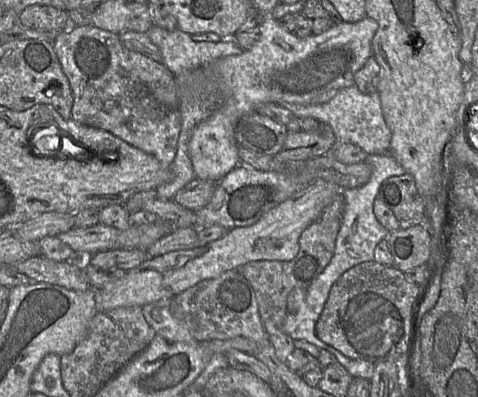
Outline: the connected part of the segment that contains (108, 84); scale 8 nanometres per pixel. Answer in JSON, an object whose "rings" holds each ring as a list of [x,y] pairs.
{"rings":[[[93,24],[69,27],[52,44],[73,93],[71,118],[108,131],[171,167],[182,118],[175,76],[163,62],[125,48],[119,34]]]}

